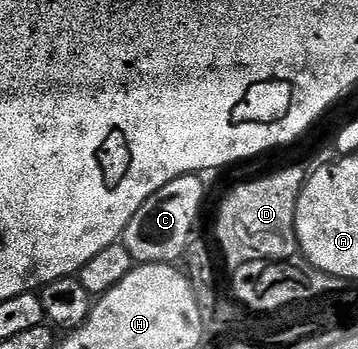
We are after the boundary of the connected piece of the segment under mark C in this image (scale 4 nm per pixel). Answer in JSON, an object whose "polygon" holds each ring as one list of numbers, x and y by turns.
{"polygon":[[199,175,179,176,174,178,162,190,158,190,130,218,122,242,130,250,133,261,142,264,175,265,176,259,183,257,193,243,192,231,196,228,196,219,200,216,200,207,204,204,204,184]]}

